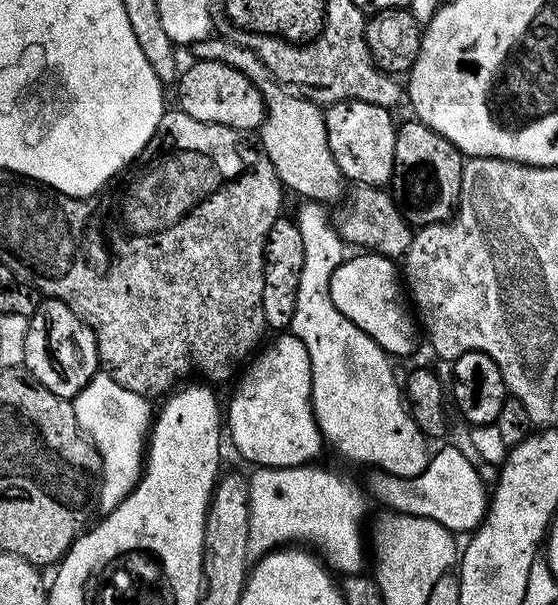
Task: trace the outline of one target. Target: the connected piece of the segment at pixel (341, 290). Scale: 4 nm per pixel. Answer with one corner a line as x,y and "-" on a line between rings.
358,252
338,265
329,284
330,300
338,311
358,326
392,358
408,356
416,348
420,328
406,304
406,294
399,269
391,257
373,252

